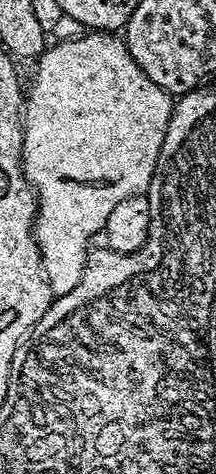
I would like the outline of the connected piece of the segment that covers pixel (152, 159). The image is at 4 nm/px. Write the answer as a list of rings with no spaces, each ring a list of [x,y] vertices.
[[[87,33],[84,39],[63,39],[60,43],[55,43],[46,48],[42,52],[44,54],[39,59],[39,64],[35,67],[35,76],[31,79],[31,91],[29,87],[29,94],[25,99],[25,118],[23,120],[23,154],[21,156],[21,162],[23,164],[23,175],[26,177],[28,183],[35,188],[35,197],[37,200],[37,210],[35,213],[35,240],[39,246],[39,257],[43,260],[43,272],[47,275],[47,280],[51,286],[52,296],[58,297],[69,293],[69,289],[74,289],[75,286],[81,281],[81,273],[83,272],[83,266],[87,260],[87,253],[89,250],[89,244],[91,238],[95,234],[102,232],[106,228],[109,221],[109,213],[113,213],[113,209],[121,201],[125,201],[125,197],[133,197],[134,195],[146,195],[149,185],[151,184],[151,178],[153,173],[157,169],[157,157],[161,153],[161,145],[165,141],[165,133],[169,129],[169,121],[171,120],[171,109],[173,106],[172,96],[168,95],[165,89],[161,89],[161,85],[153,85],[153,81],[149,81],[149,77],[145,77],[145,73],[141,69],[141,65],[137,65],[137,61],[133,61],[133,57],[127,51],[126,42],[118,34],[115,33]]]

